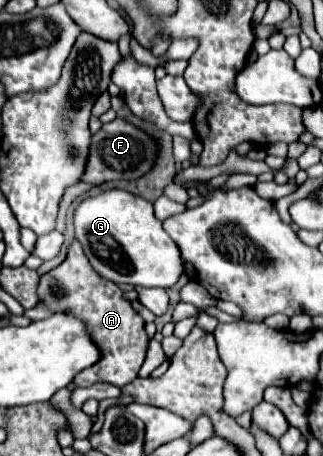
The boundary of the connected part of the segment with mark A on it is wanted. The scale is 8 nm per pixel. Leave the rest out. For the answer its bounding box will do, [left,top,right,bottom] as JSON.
[37,241,149,387]

